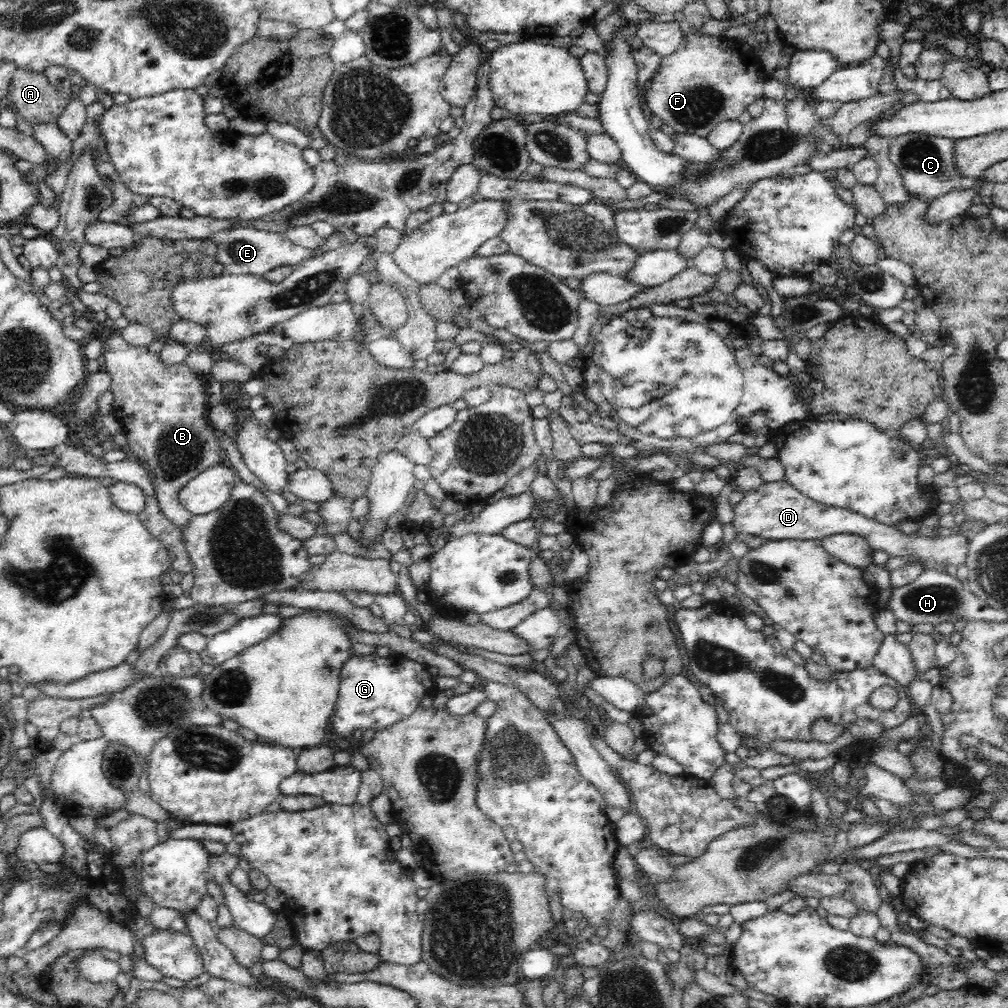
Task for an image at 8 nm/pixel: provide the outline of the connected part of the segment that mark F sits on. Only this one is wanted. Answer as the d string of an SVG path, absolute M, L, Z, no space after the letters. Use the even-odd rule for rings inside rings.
M692 31L684 35L673 53L661 57L651 81L643 85L653 115L676 132L701 138L706 138L720 122L737 120L752 102L762 98L763 82L769 78L762 74L758 56L750 48L746 50L746 43L742 50L736 50L738 47L723 36Z

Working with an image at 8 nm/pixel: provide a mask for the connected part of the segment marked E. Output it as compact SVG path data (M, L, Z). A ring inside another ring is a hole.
M236 227L218 239L216 261L224 267L224 275L254 275L263 277L265 272L273 268L294 267L306 260L318 258L314 251L293 244L285 233L258 230L252 227Z

